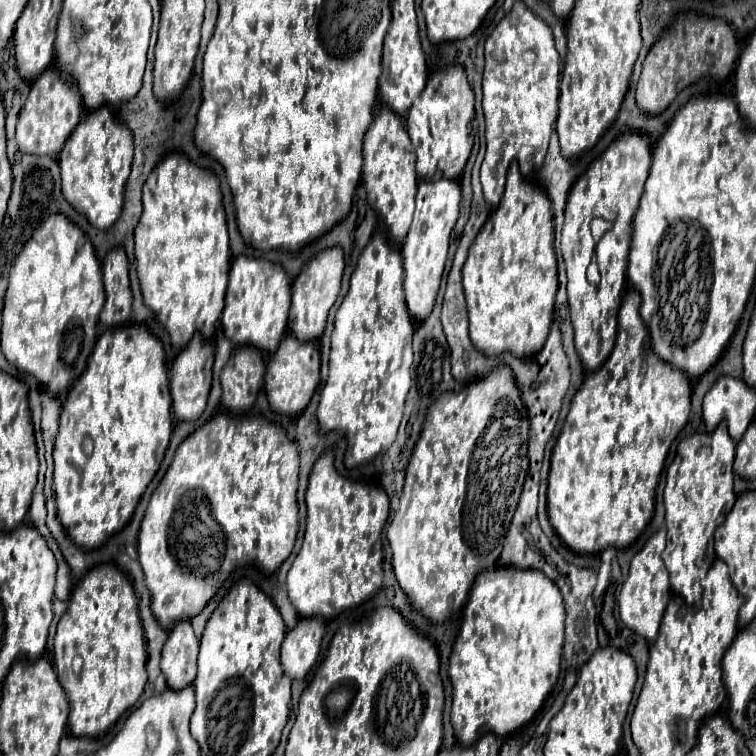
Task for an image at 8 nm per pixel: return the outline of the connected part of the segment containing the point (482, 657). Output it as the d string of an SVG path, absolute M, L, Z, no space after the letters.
M496 568L476 576L470 600L464 610L462 630L454 642L450 656L452 680L452 726L460 746L472 746L484 734L508 736L518 730L542 708L548 694L554 690L562 662L564 642L564 602L558 586L536 570Z

